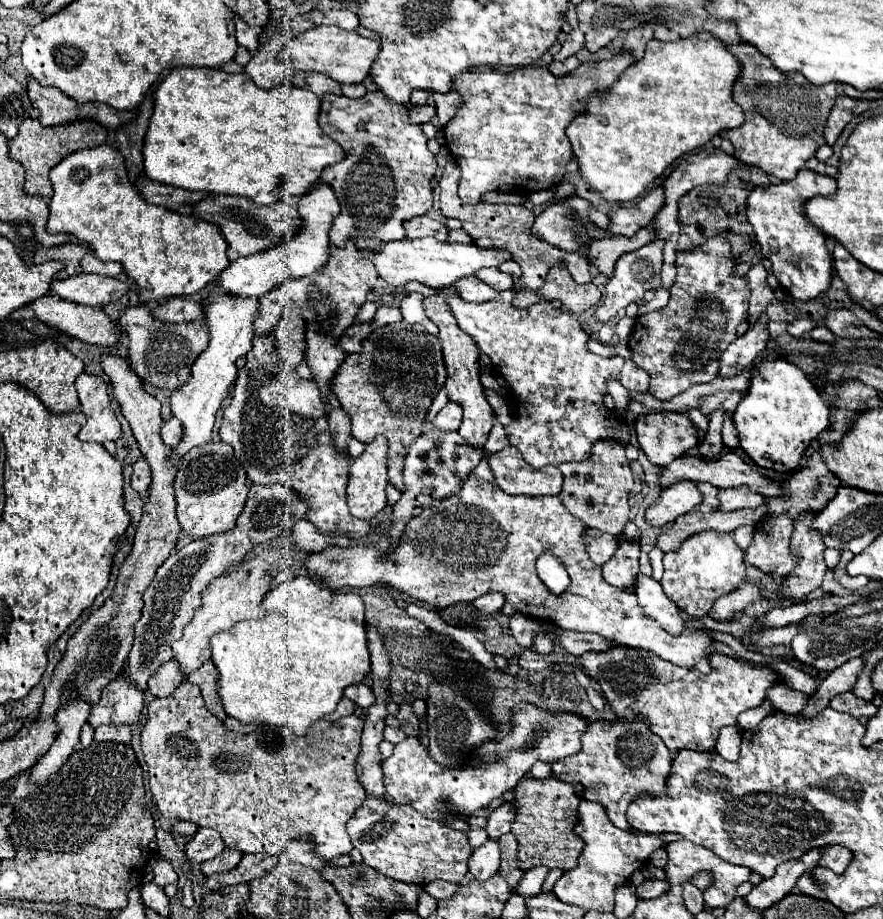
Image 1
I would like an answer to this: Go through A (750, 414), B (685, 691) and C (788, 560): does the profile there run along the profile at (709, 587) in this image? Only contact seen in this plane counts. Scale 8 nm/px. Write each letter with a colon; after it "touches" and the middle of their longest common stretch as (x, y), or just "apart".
A: apart
B: apart
C: touches (743, 558)

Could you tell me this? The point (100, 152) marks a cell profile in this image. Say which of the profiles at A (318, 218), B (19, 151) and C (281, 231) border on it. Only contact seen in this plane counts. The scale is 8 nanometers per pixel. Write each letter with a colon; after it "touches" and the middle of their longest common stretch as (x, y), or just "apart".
A: touches (218, 273)
B: touches (64, 158)
C: touches (214, 224)

